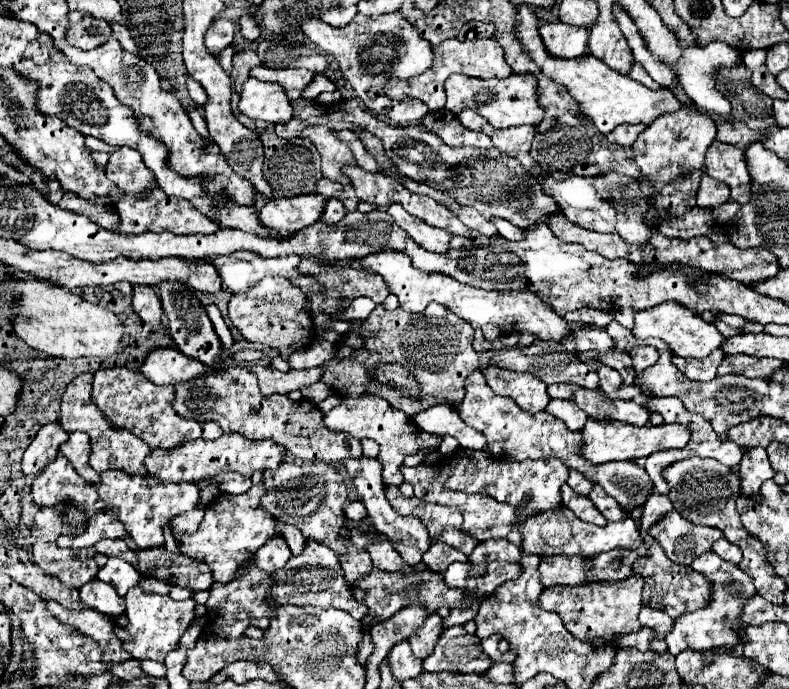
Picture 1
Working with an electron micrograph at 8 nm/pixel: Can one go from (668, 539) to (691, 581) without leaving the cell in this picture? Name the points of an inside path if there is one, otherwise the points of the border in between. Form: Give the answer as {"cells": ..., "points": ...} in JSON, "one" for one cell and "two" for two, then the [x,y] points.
{"cells":"two","points":[[647,535],[656,540],[656,543],[659,543],[659,546],[665,551],[667,558],[671,562],[681,566],[690,566]]}

